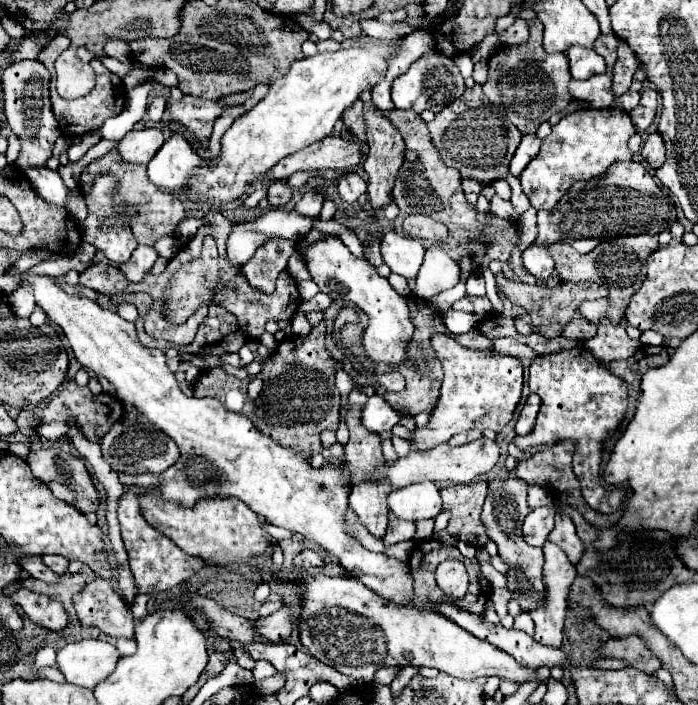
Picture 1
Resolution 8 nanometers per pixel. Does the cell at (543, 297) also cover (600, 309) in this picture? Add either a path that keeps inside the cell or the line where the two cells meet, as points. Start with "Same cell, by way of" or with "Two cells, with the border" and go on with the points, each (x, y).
Two cells, with the border (562, 283), (591, 281), (594, 283), (606, 283), (606, 287), (609, 287), (606, 298), (584, 301), (579, 306), (579, 316)

